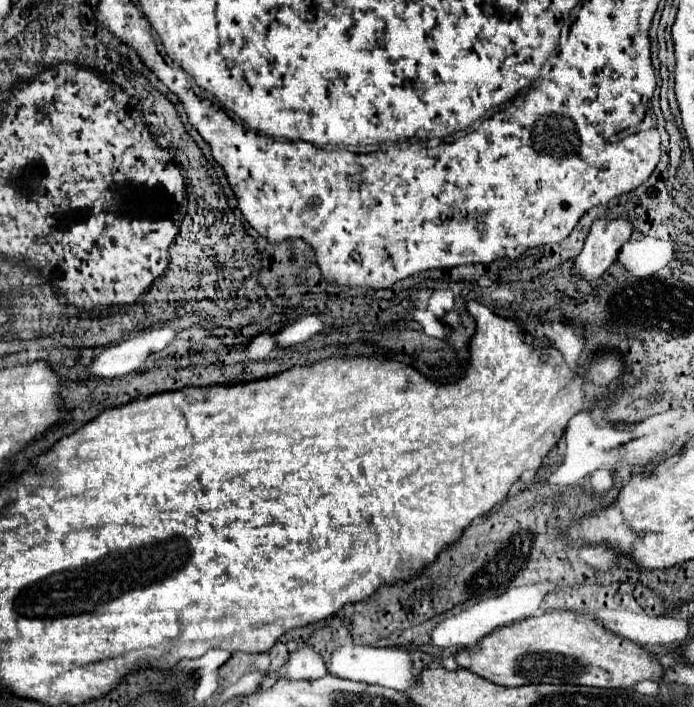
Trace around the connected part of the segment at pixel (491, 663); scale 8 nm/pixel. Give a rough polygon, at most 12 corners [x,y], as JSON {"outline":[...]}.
{"outline":[[593,617],[501,627],[457,661],[505,687],[627,689],[665,667]]}

